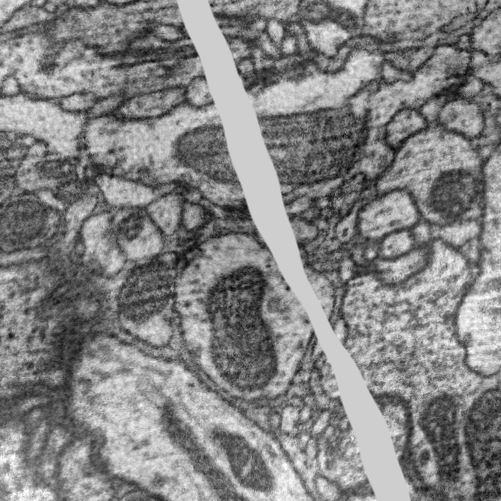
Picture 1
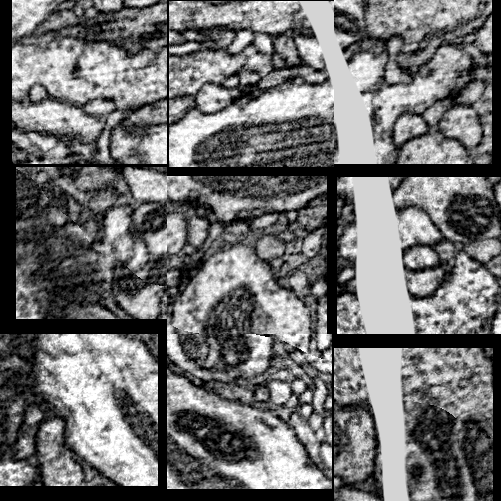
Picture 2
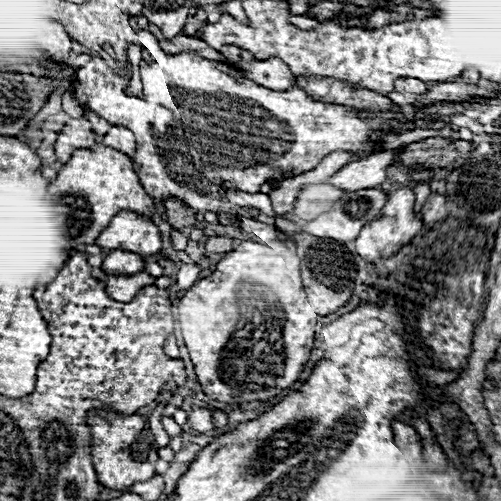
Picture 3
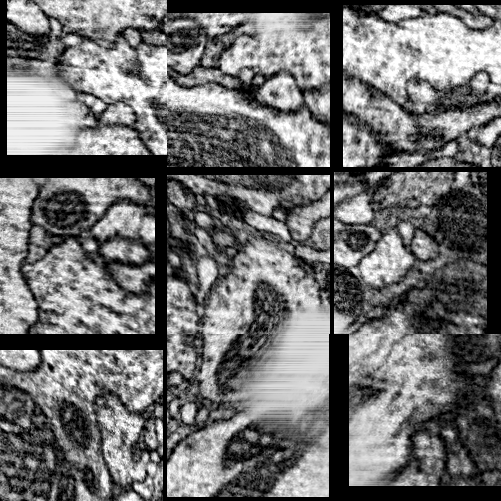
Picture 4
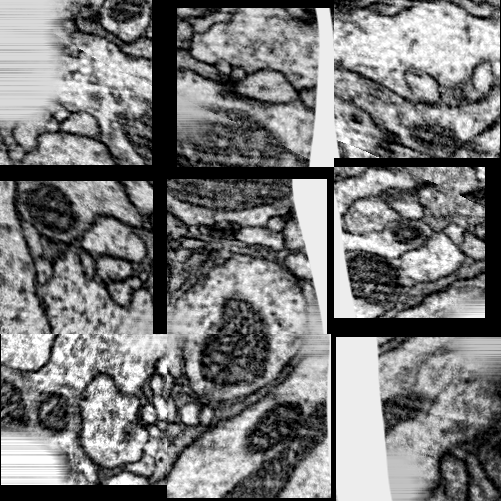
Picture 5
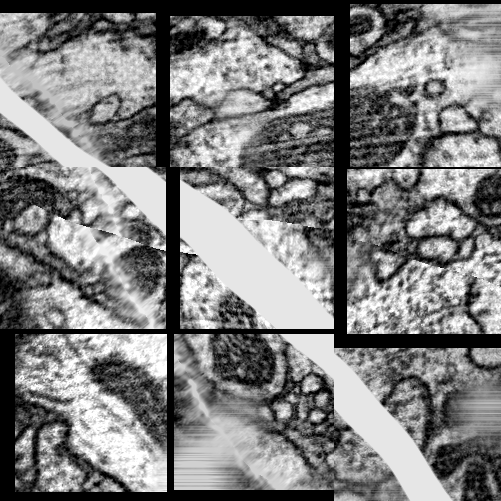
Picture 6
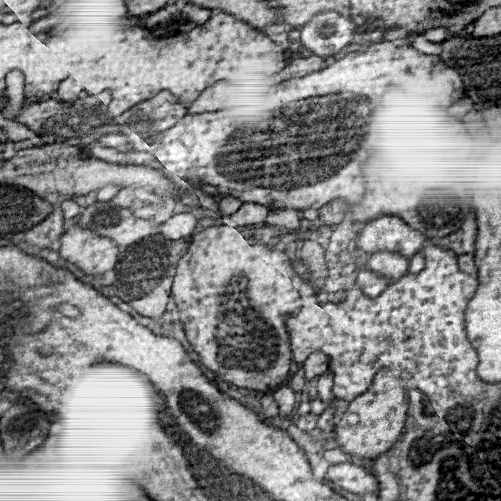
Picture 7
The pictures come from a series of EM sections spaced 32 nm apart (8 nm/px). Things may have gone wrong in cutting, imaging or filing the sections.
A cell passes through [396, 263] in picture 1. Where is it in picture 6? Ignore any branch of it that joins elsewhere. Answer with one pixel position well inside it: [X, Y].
[386, 266]

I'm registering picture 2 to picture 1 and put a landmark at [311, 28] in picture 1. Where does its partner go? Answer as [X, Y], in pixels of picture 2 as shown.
[301, 43]

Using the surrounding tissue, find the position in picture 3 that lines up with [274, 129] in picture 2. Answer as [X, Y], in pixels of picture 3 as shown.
[206, 104]

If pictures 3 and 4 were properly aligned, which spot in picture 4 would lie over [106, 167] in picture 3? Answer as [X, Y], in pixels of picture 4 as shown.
[110, 141]

